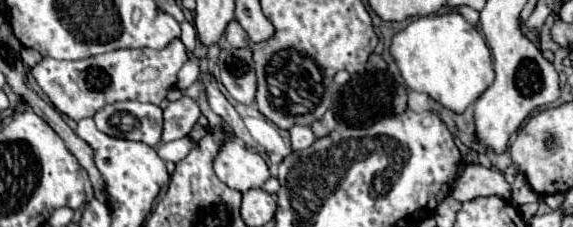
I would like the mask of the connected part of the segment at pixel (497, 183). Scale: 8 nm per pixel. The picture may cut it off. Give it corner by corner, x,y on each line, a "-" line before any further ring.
470,165
452,185
452,197
458,201
472,201
474,197
496,195
510,201
512,193
517,191
513,183
508,183
498,171
486,169
482,165

